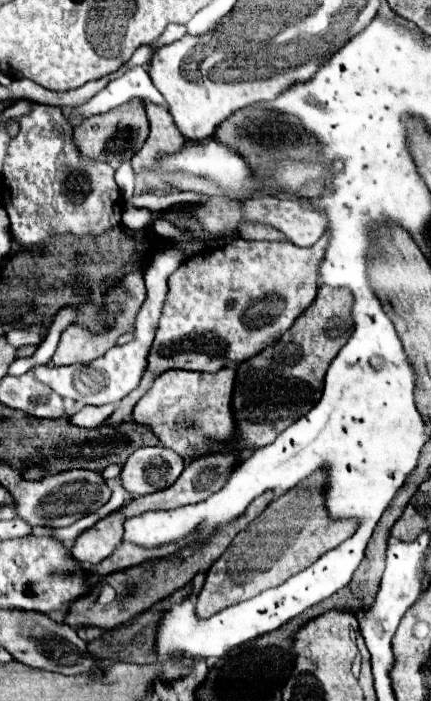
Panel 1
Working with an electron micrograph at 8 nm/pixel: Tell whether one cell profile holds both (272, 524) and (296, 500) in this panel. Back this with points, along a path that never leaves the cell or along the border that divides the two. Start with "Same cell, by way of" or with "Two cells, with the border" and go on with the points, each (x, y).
Same cell, by way of (285, 513)

